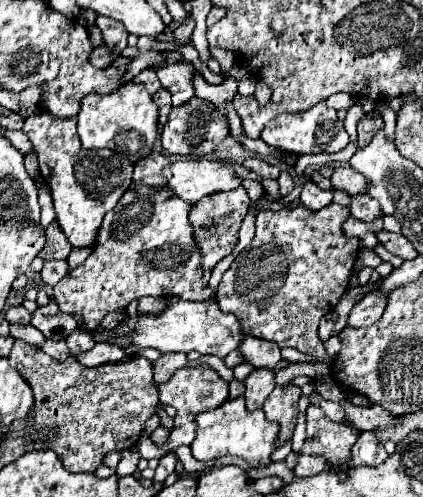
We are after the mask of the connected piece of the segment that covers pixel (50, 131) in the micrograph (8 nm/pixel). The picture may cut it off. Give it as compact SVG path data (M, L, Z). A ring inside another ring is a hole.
M35 110L25 118L21 130L29 136L39 160L39 172L51 188L57 222L63 234L73 246L93 246L103 216L115 208L123 192L131 186L133 164L109 148L83 148L75 118L53 118L47 112Z

